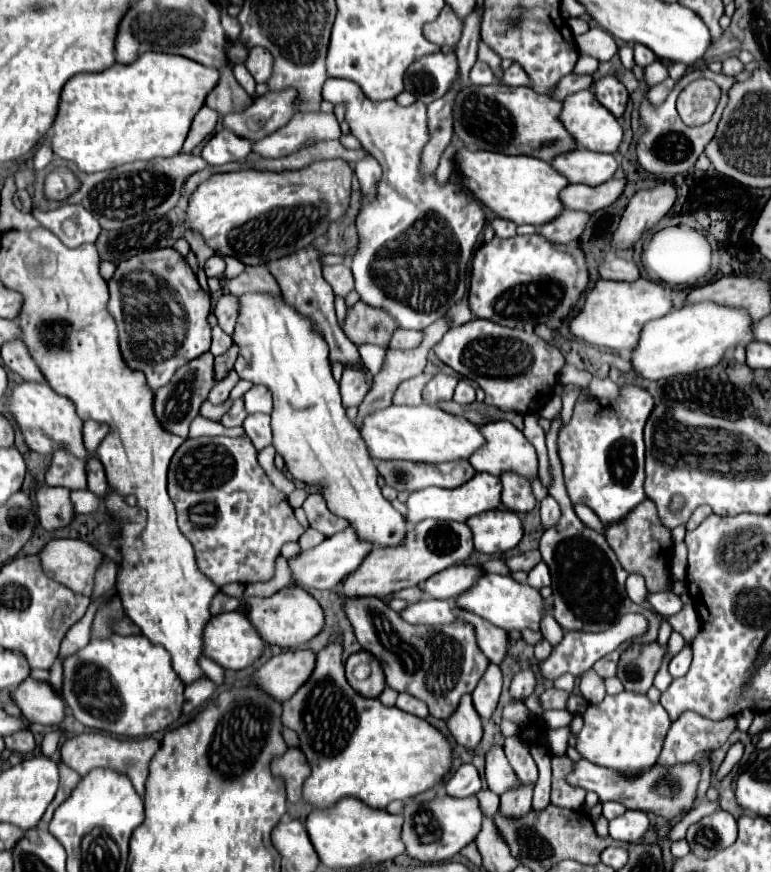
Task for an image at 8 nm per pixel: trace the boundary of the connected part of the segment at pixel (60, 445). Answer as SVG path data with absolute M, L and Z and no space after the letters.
M23 382L15 386L9 396L9 410L15 422L19 424L27 446L33 452L43 456L53 456L53 452L57 450L67 450L77 458L87 458L87 450L81 440L83 422L77 418L75 404L69 398L63 398L57 392L53 392L51 386L37 382Z

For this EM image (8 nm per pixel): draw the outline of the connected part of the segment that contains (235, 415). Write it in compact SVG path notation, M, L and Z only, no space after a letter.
M239 398L239 400L235 400L235 402L233 402L231 410L223 416L221 424L223 424L225 428L231 428L231 426L241 426L245 418L247 418L247 410L245 410L245 406L243 406L243 400Z

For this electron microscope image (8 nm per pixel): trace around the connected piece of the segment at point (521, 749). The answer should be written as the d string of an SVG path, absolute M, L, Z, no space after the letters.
M517 736L515 738L505 738L503 750L505 750L505 756L507 756L511 768L515 770L515 774L521 782L529 782L529 784L537 782L537 774L539 774L537 764L531 758L529 746L523 744L521 738L517 738Z

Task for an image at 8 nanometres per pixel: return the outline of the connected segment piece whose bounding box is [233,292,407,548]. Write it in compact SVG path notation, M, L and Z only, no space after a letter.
M257 292L239 298L241 312L233 340L241 352L235 370L243 380L263 384L271 390L271 444L283 456L287 472L293 480L317 488L327 508L345 518L359 540L383 548L401 546L407 536L407 520L383 498L377 486L377 468L361 442L359 430L345 416L339 384L329 370L327 342L283 298Z

